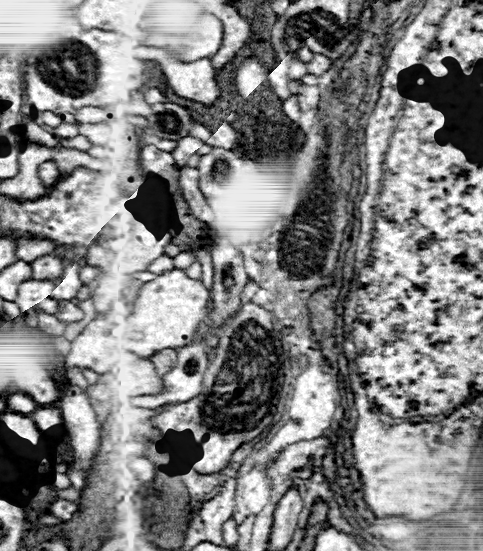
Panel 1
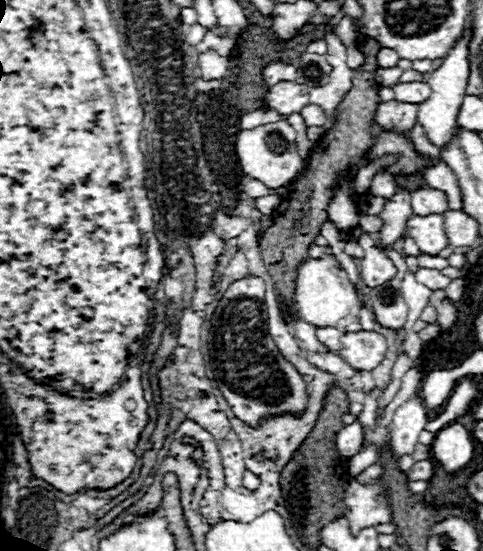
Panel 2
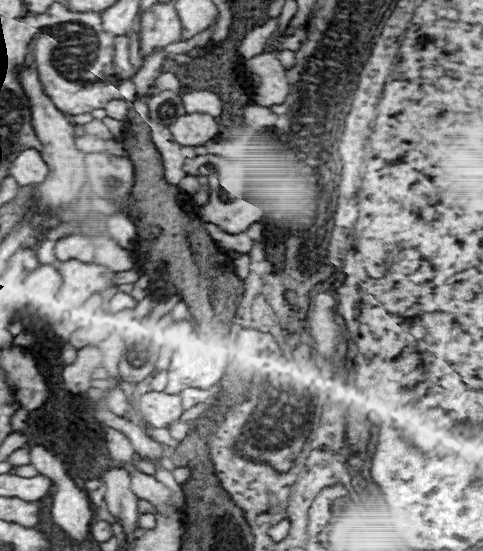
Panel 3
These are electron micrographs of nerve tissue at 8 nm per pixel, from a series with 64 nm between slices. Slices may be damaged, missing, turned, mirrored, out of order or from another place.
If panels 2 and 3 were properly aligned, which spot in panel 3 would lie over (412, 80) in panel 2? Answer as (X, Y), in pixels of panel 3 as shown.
(91, 131)

